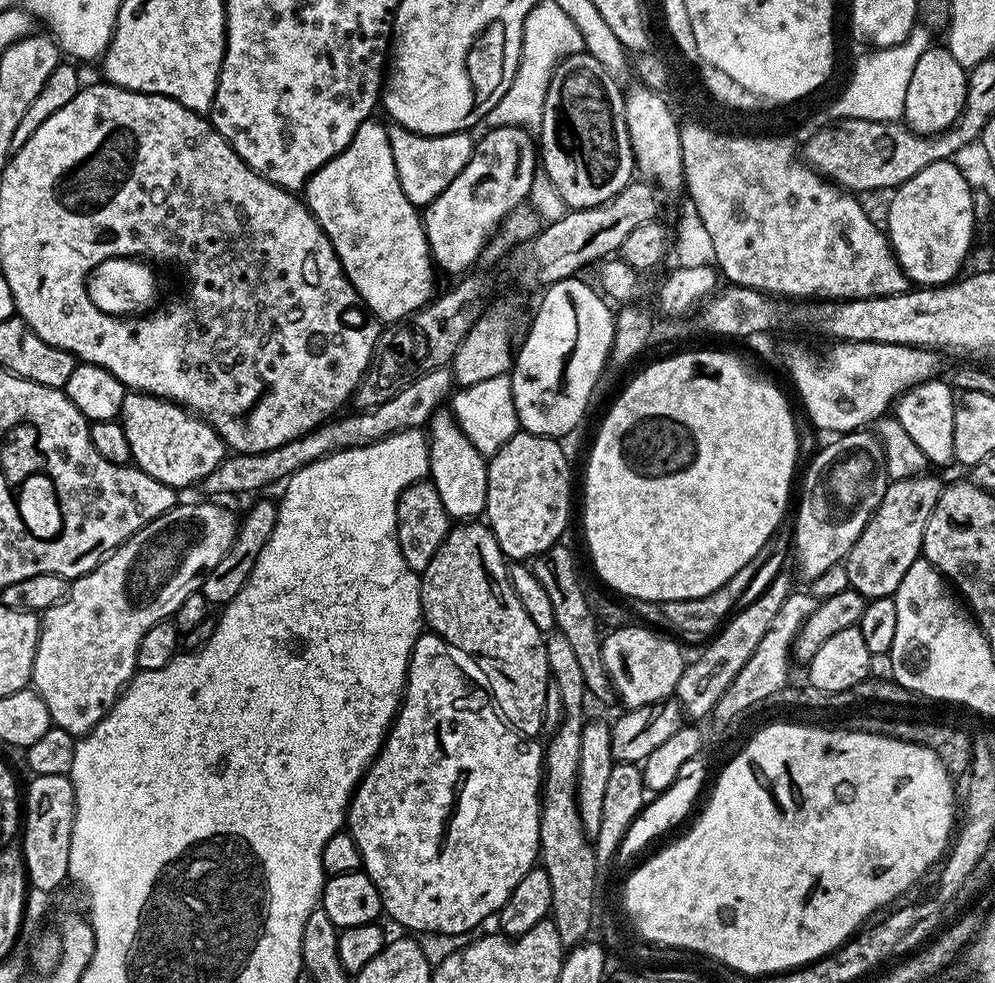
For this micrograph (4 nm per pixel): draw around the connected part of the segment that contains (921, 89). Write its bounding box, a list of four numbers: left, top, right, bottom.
[903,46,968,136]

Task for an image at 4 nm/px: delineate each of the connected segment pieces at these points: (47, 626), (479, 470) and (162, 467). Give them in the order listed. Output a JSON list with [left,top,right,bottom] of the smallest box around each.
[[30,502,237,738],[426,410,488,522],[118,391,224,490]]

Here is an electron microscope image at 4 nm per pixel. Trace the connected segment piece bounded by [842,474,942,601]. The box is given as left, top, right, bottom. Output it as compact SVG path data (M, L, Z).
M932 475L891 481L886 494L882 494L882 502L878 502L878 510L874 510L870 522L866 522L862 534L858 534L858 542L850 546L844 557L842 563L850 577L850 588L862 594L865 600L895 597L906 570L910 570L910 566L921 559L926 522L930 514L934 514L942 487L942 480Z

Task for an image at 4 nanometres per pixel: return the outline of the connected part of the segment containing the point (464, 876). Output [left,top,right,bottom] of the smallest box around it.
[346,631,545,936]

